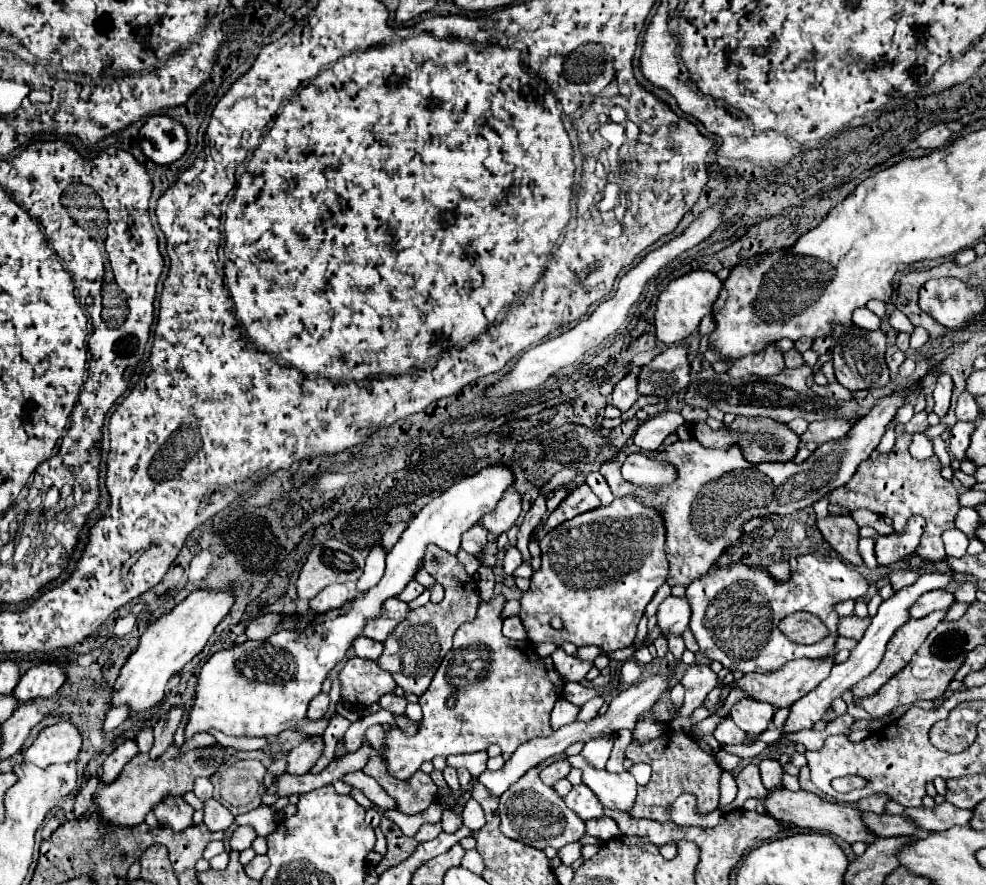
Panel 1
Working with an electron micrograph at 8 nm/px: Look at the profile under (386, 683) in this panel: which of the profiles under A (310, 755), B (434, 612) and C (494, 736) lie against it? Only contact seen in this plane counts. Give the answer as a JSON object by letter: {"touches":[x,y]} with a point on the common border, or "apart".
{"A":"apart","B":{"touches":[387,672]},"C":"apart"}

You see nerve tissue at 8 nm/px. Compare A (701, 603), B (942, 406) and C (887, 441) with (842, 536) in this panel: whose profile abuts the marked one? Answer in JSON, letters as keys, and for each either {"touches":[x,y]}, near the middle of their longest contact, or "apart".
{"A":{"touches":[844,560]},"B":"apart","C":"apart"}

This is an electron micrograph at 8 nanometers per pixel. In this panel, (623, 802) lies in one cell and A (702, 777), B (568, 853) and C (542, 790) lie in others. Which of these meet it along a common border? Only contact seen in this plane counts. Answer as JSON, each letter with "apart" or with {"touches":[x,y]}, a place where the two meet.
{"A":{"touches":[634,800]},"B":"apart","C":"apart"}

